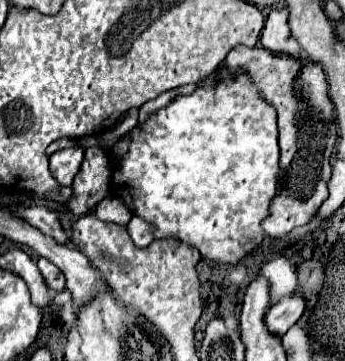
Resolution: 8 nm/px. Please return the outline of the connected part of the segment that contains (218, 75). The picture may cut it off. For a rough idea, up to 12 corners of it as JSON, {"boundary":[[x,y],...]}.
{"boundary":[[220,65],[128,133],[112,195],[204,259],[262,243],[274,107]]}

